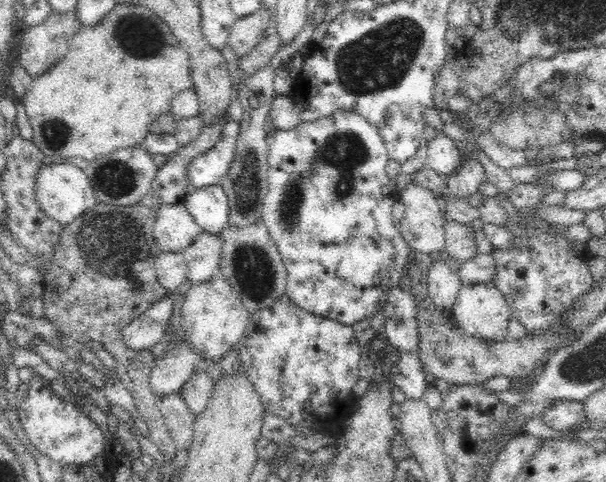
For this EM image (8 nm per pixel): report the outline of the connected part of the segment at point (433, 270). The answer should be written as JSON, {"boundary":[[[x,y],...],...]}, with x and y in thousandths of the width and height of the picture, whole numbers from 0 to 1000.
{"boundary":[[[733,537],[715,541],[706,556],[706,614],[721,637],[746,639],[756,618],[761,593],[754,562],[743,558]]]}

